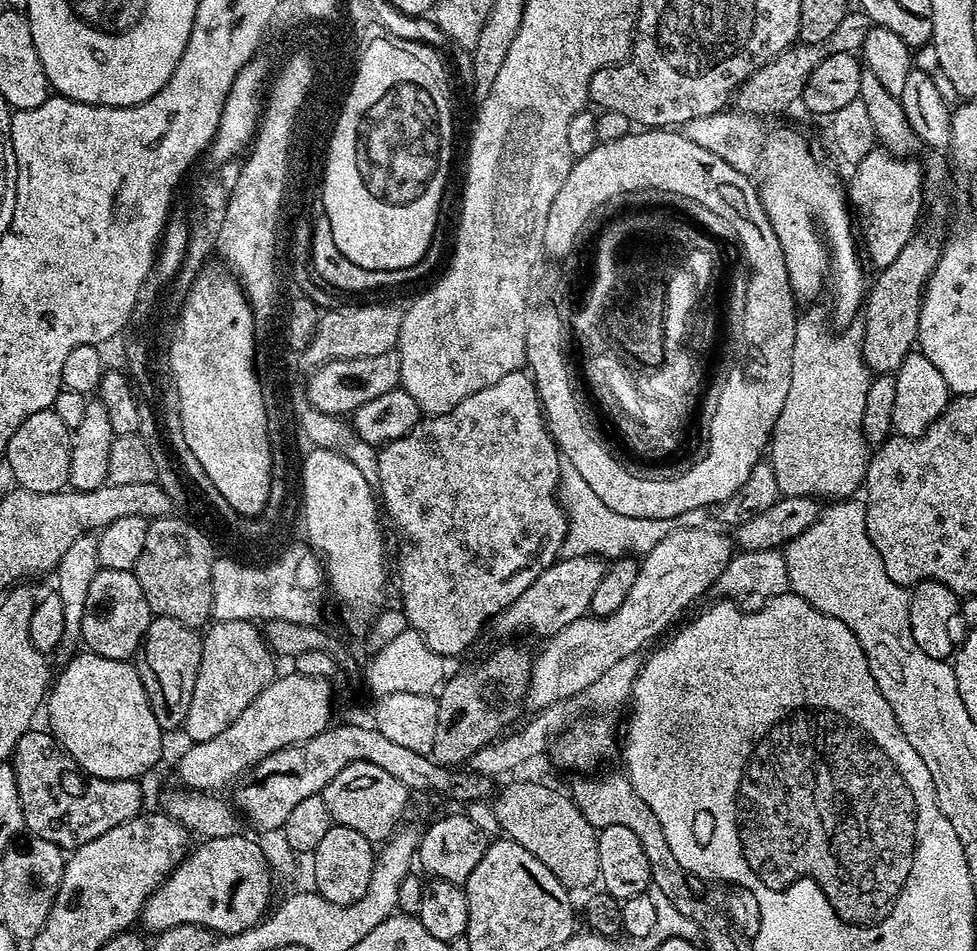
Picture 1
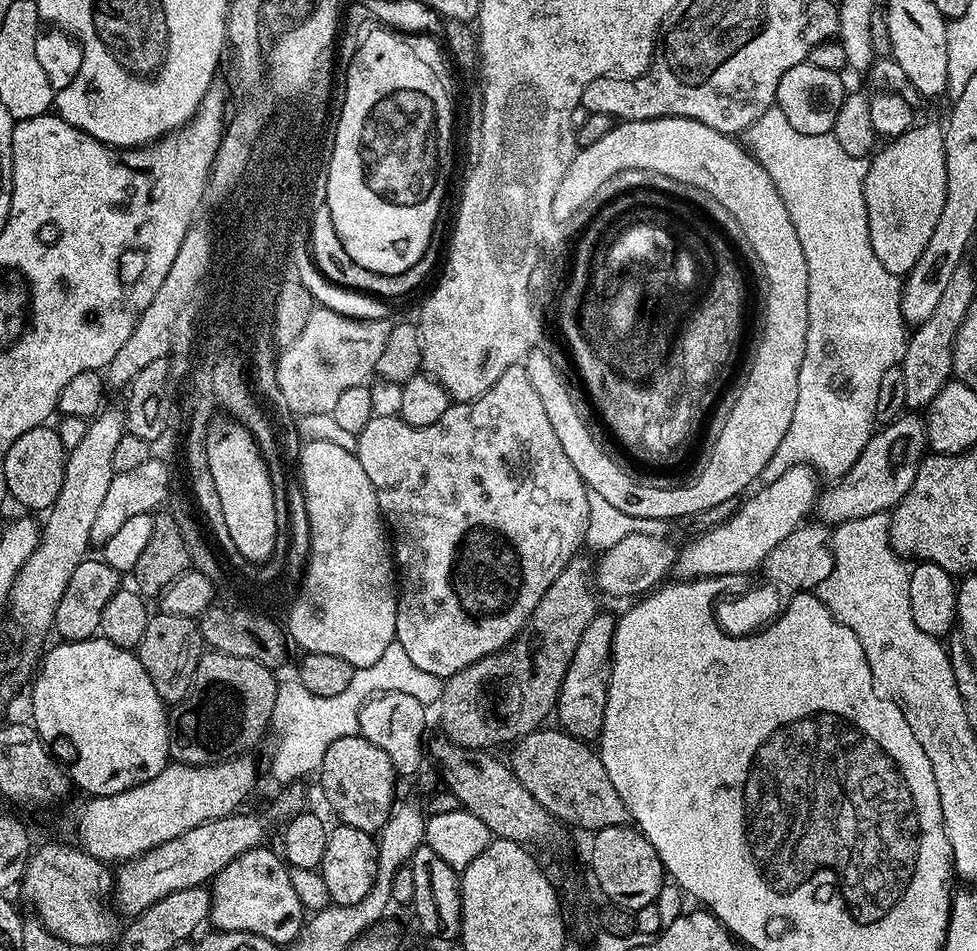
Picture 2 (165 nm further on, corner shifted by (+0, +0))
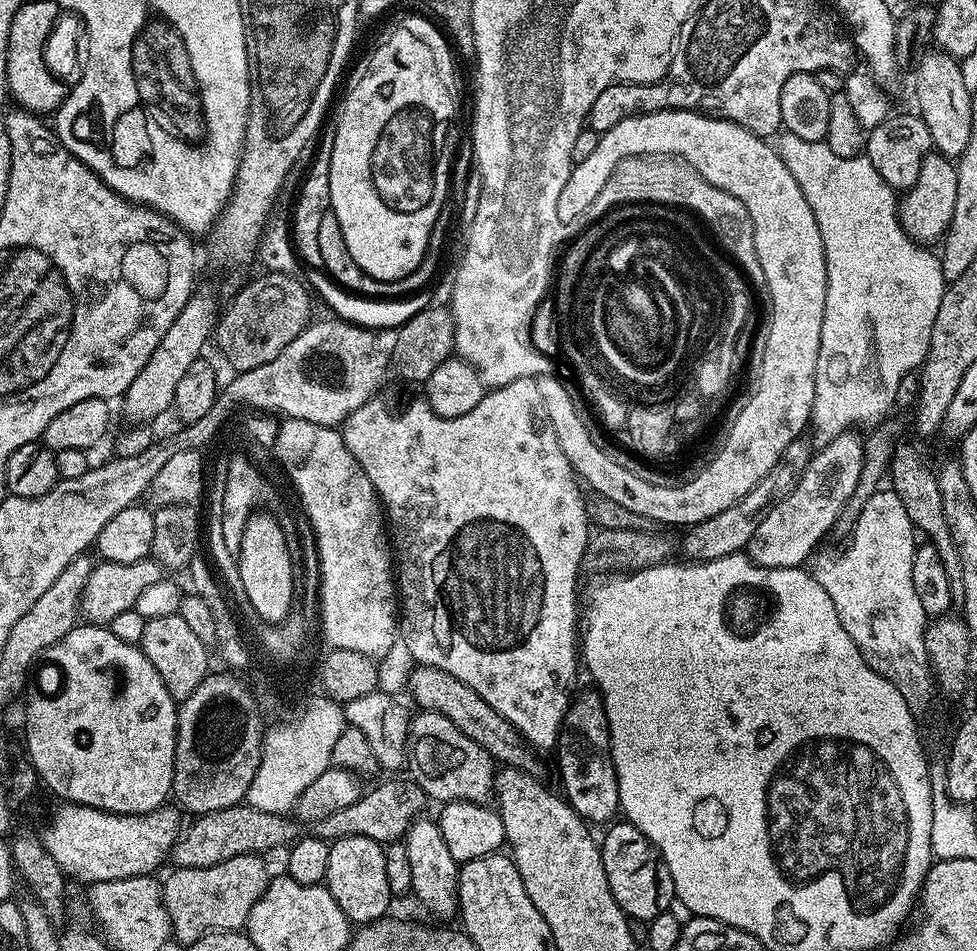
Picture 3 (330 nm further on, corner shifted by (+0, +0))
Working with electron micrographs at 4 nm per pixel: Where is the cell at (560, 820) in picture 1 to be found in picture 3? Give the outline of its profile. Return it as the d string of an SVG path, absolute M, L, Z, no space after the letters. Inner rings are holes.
M420 710L411 717L406 768L412 771L411 779L420 784L433 801L469 800L472 804L483 804L493 799L498 768L492 757L482 746L466 738L450 718L437 712Z

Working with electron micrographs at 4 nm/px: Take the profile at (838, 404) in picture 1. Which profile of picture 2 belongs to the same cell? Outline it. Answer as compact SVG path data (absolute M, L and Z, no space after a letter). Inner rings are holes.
M775 106L768 108L766 114L762 114L762 118L758 118L749 126L746 133L746 147L751 152L752 157L760 163L762 170L766 170L766 174L770 174L770 182L774 182L774 186L782 198L782 202L786 206L786 214L790 214L790 222L794 222L794 230L798 234L798 243L802 246L802 254L806 254L806 270L808 271L808 329L806 330L806 354L802 358L802 370L798 370L798 403L794 405L794 419L790 422L790 430L786 430L778 450L774 450L774 458L770 458L770 462L766 462L762 480L764 484L774 482L779 476L786 474L788 468L793 468L796 464L808 465L821 477L839 478L848 473L850 466L854 466L854 462L862 454L866 442L874 434L874 429L878 424L875 406L877 405L878 390L881 389L882 377L885 376L886 370L899 365L900 361L903 360L910 335L909 329L904 323L904 315L900 305L901 277L890 273L885 266L878 262L878 257L874 254L874 249L870 244L866 198L863 197L863 184L866 182L869 161L859 156L846 154L846 150L842 150L842 146L838 146L838 142L830 134L826 136L798 134L798 130L794 130L794 126L790 126L786 114L782 114L782 110Z

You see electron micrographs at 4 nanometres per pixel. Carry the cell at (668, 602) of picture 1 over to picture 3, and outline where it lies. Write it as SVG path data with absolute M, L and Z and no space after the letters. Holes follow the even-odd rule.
M855 431L844 432L809 459L792 491L776 501L758 522L758 530L754 530L746 549L749 560L763 568L798 568L817 551L816 543L835 527L840 511L858 486L864 465L864 440L856 435Z

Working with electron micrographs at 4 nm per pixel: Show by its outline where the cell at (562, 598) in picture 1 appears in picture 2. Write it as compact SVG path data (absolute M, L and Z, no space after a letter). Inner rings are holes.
M630 534L630 538L614 542L612 548L603 549L599 553L600 561L597 559L594 564L594 583L597 589L601 593L609 592L612 596L631 598L653 591L665 579L663 576L675 569L678 548L670 541L668 536Z

